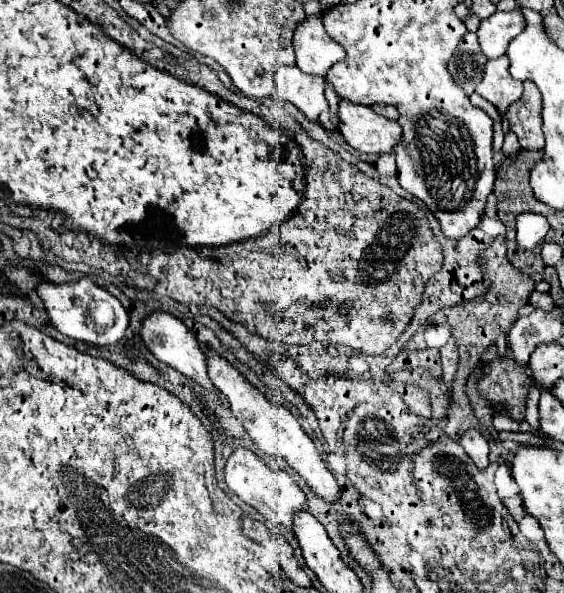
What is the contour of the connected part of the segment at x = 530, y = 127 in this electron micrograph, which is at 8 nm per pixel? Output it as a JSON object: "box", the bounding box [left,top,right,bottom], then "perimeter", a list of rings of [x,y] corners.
{"box":[507,81,545,149],"perimeter":[[[525,81],[523,97],[511,105],[507,111],[507,119],[511,123],[513,133],[517,133],[523,149],[543,149],[545,139],[541,131],[541,93],[535,83]]]}

